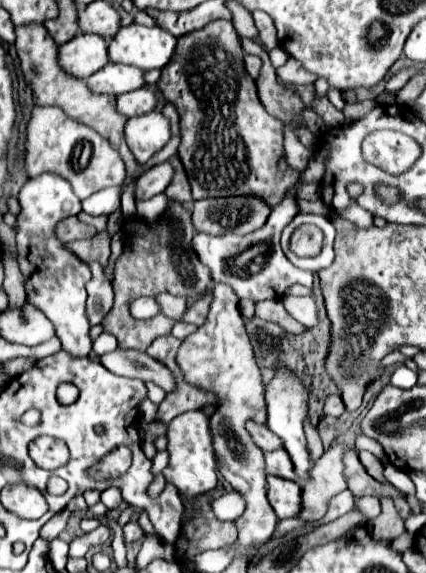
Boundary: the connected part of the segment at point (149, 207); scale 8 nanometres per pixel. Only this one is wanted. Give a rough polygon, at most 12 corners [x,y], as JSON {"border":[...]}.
{"border":[[165,194],[137,202],[137,216],[157,222],[173,200]]}

